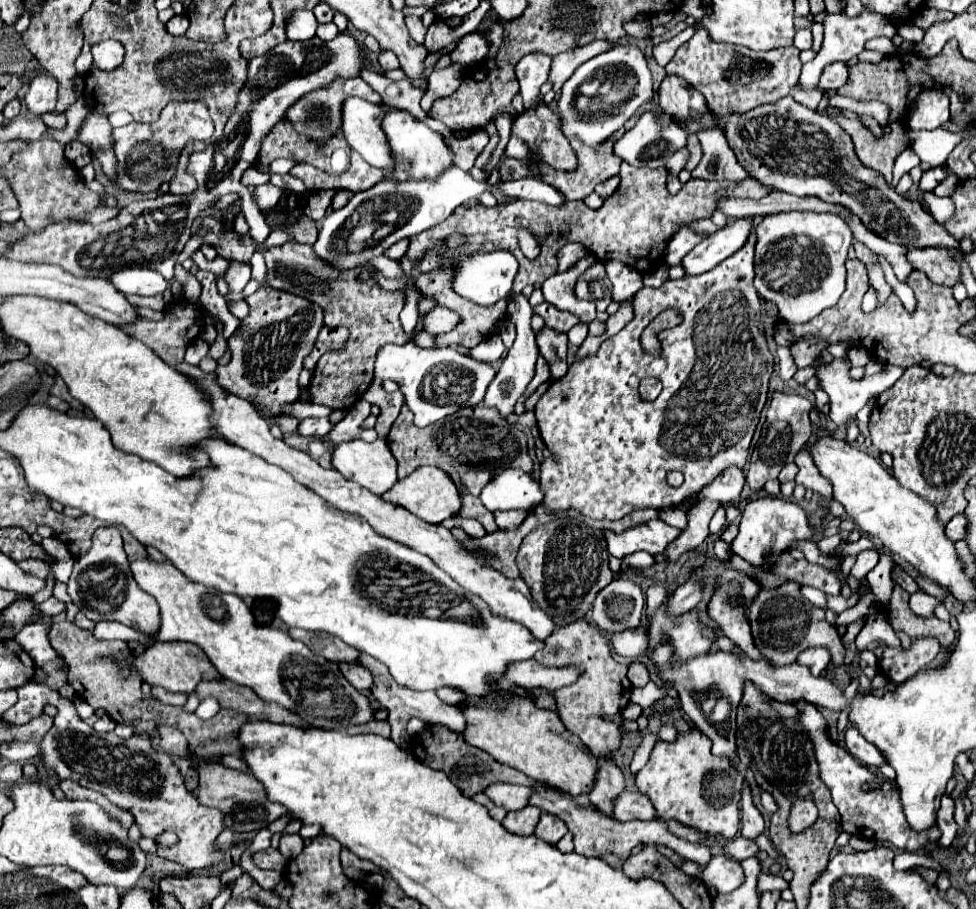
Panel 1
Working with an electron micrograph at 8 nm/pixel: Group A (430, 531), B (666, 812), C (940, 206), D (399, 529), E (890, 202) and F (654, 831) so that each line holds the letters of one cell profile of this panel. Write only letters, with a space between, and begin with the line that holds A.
A D
B
C
E
F

